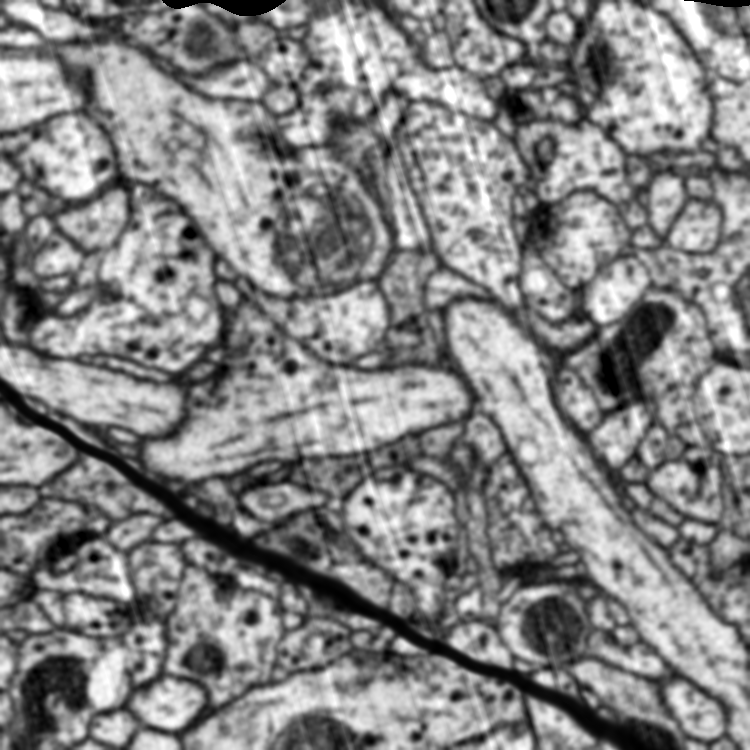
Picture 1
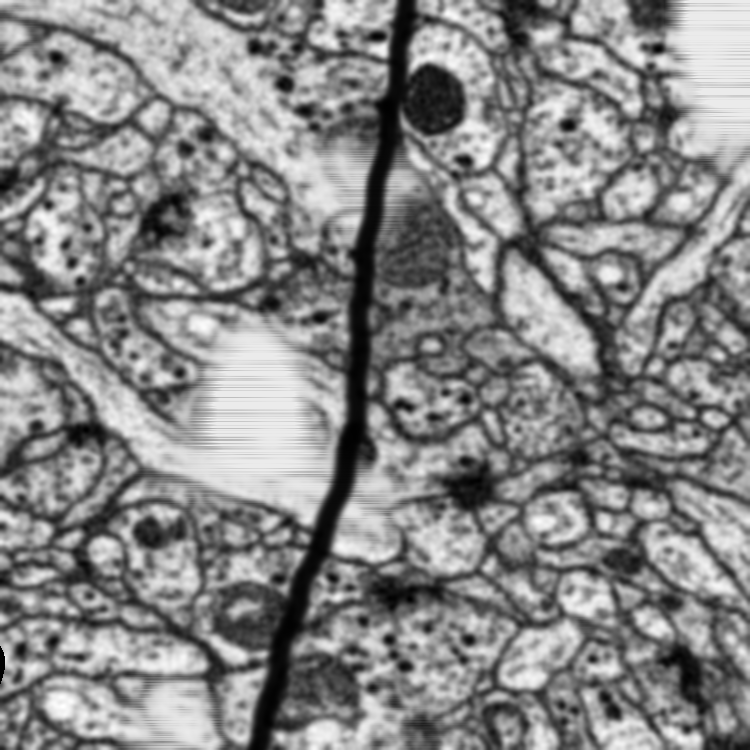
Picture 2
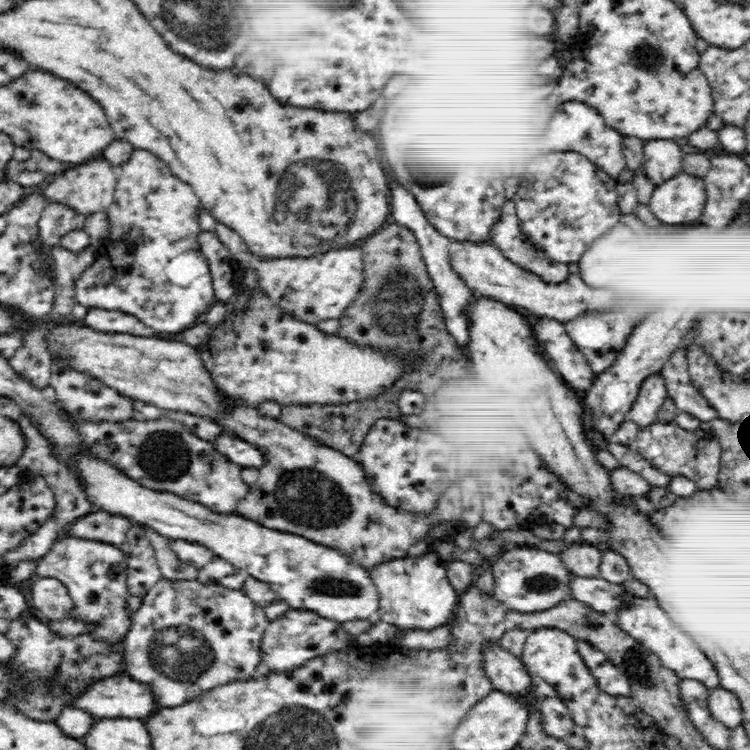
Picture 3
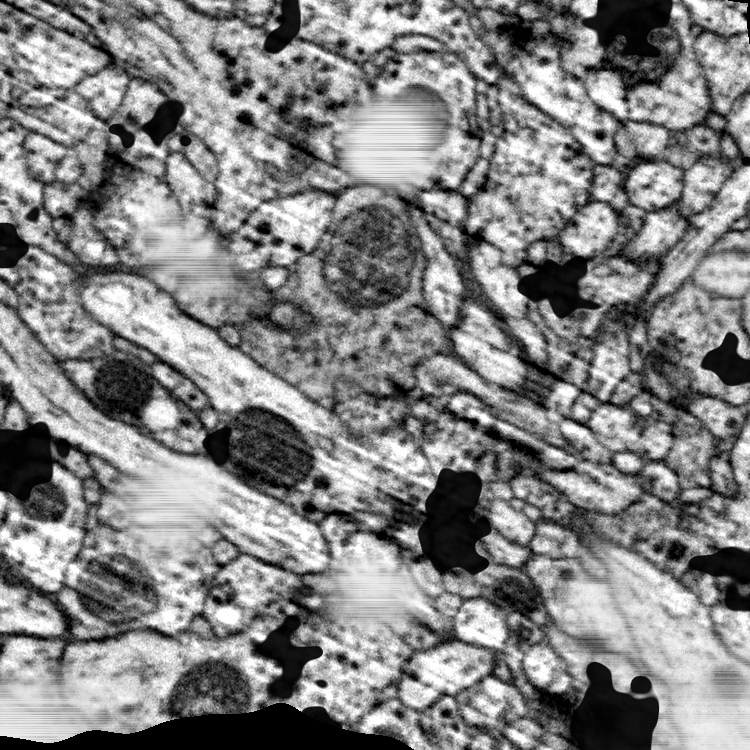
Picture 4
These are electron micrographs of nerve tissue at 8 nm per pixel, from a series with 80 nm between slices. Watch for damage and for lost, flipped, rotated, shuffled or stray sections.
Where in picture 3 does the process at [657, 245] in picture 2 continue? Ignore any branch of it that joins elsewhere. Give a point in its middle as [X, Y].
[481, 264]

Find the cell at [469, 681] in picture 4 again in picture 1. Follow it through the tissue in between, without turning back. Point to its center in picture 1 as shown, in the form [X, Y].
[508, 745]

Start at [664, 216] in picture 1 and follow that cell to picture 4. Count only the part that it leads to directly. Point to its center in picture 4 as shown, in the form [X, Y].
[649, 138]

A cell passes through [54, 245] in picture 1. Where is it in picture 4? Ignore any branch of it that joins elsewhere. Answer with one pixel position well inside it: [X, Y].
[42, 154]

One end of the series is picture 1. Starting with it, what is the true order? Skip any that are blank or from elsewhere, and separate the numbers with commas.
1, 3, 2, 4

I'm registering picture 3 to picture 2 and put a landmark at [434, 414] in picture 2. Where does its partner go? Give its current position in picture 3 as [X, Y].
[414, 470]

